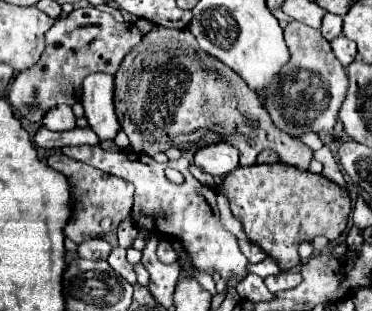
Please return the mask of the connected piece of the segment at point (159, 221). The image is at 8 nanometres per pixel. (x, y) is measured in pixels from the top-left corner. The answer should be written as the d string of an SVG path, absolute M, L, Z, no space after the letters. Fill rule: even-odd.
M89 145L63 147L61 151L71 159L79 159L83 163L89 163L101 171L107 171L111 175L117 175L117 177L133 183L135 185L135 203L133 203L133 211L131 211L131 221L139 229L147 229L155 235L179 239L183 243L183 247L189 251L195 269L199 269L201 273L209 273L209 275L219 273L221 279L225 279L225 281L229 281L233 277L243 279L247 275L249 261L239 251L235 237L223 229L223 225L219 221L219 213L215 209L215 203L207 201L205 187L191 173L183 173L185 175L183 185L173 185L165 177L163 171L167 167L173 167L175 161L157 163L147 155L105 151L99 145L97 147L89 147ZM187 175L189 175L189 179L187 179ZM208 203L211 203L211 207Z

